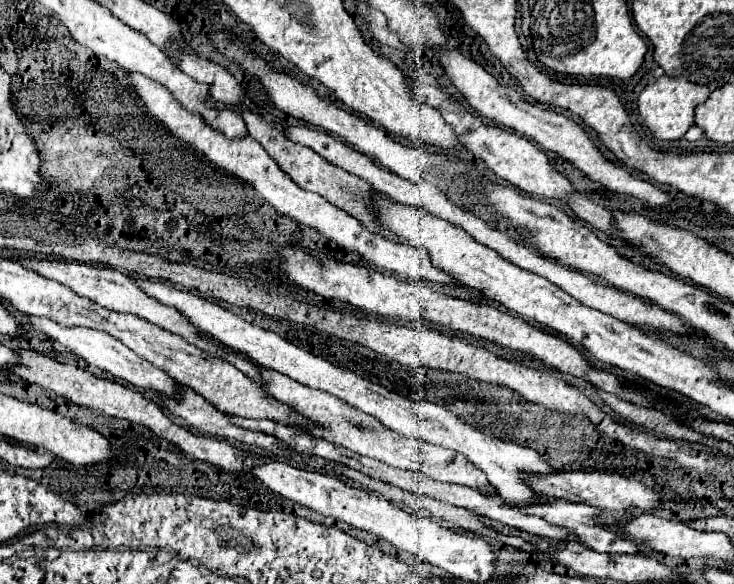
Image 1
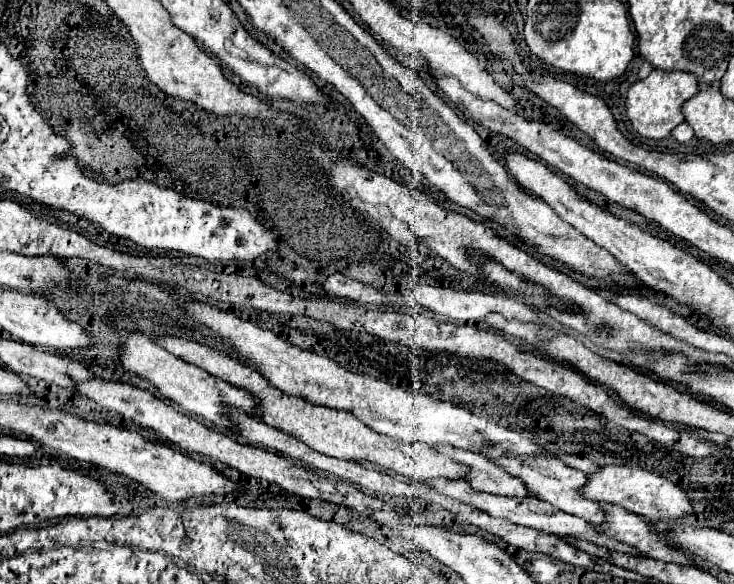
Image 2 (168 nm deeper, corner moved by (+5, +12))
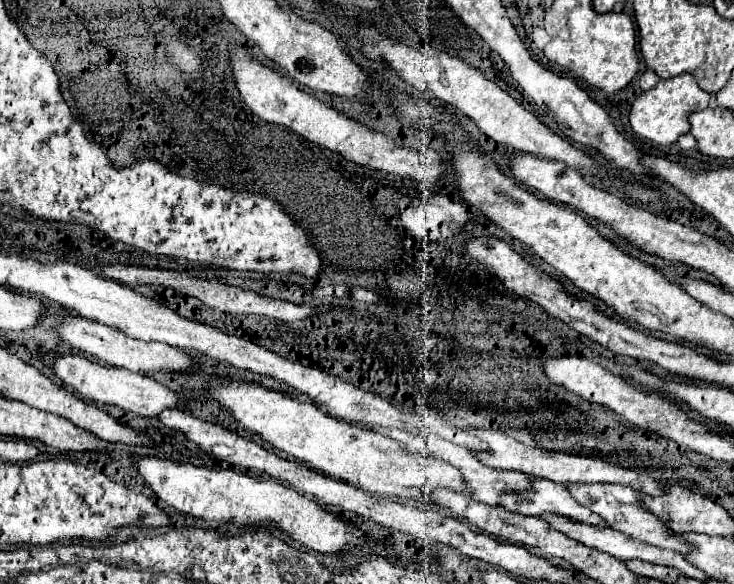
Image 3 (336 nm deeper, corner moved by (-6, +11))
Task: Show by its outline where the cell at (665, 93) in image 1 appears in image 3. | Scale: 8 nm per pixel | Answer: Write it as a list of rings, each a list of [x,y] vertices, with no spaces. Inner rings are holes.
[[[691,73],[677,75],[673,79],[659,81],[651,91],[641,93],[629,111],[631,129],[657,145],[671,145],[679,139],[679,135],[689,133],[689,115],[695,111],[703,111],[709,105],[709,93],[705,93]]]

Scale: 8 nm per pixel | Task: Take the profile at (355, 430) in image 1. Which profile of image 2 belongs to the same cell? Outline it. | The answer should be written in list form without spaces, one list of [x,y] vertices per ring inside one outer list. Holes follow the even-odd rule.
[[[432,448],[436,452],[444,452],[452,456],[452,460],[460,460],[460,464],[468,464],[472,468],[472,476],[468,476],[468,484],[478,492],[498,494],[498,496],[530,496],[522,484],[522,480],[506,474],[488,458],[476,452],[460,452],[460,448]]]

